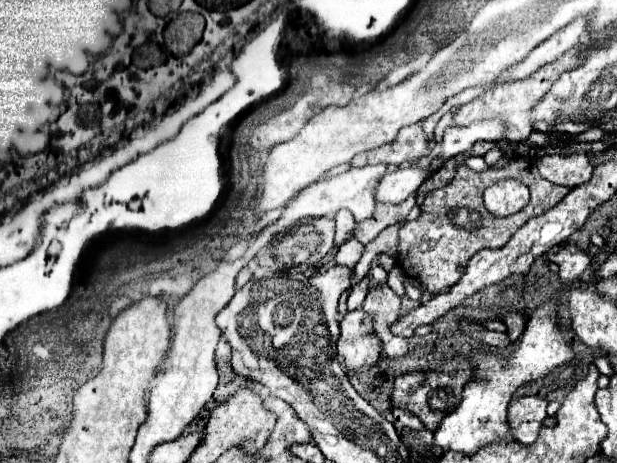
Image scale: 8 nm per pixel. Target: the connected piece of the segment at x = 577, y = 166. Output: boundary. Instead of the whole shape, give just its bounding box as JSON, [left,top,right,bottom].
[536,153,592,187]

